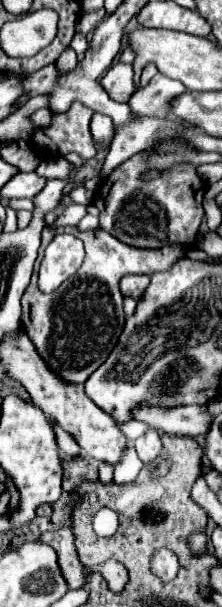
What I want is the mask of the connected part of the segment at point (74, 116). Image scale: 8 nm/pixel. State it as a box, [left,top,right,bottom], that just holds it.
[46,103,96,159]

